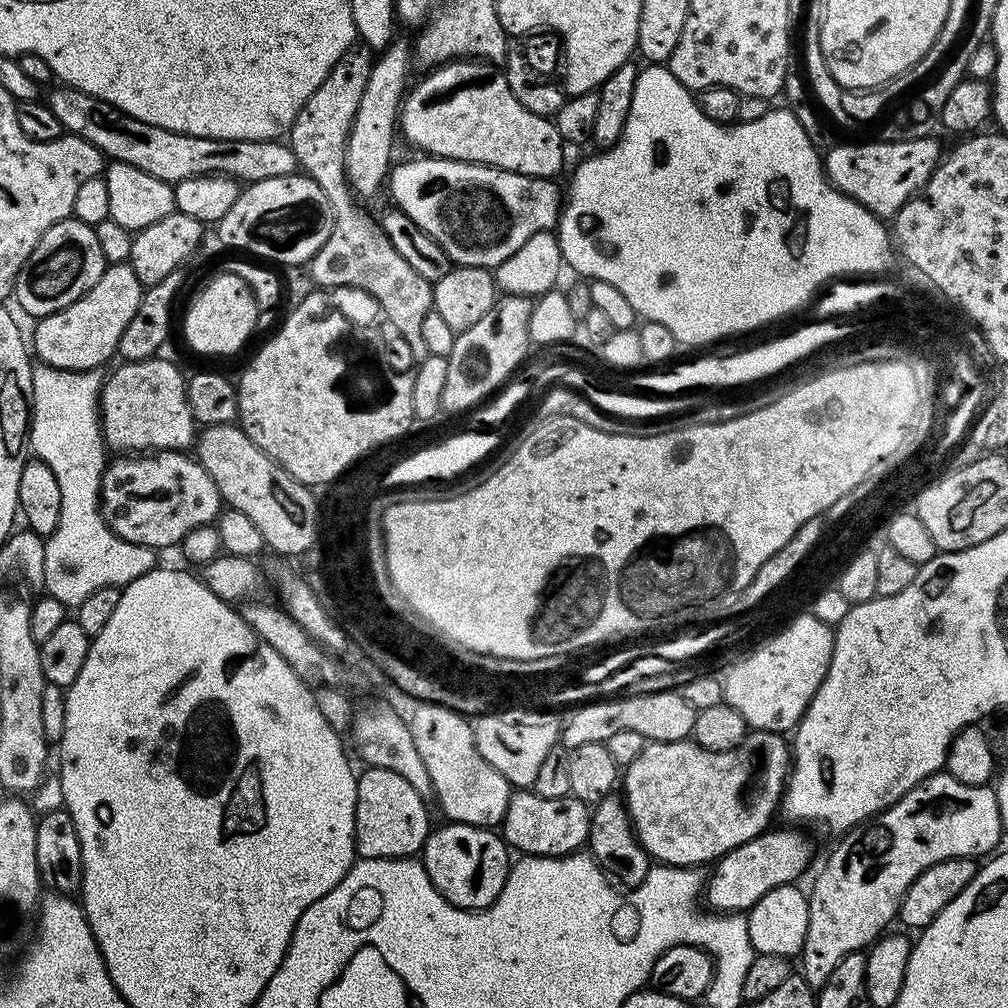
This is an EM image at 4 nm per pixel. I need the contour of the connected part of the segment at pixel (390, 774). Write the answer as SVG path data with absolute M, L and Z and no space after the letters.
M365 767L356 781L356 854L361 860L403 860L423 849L430 831L429 805L394 770Z

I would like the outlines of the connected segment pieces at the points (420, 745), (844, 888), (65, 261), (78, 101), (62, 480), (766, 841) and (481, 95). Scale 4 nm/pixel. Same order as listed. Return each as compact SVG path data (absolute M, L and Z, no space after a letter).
M417 703L408 720L408 729L414 738L422 763L430 774L435 803L445 812L449 821L473 824L479 828L492 828L503 821L506 806L513 794L513 787L478 754L474 746L471 723L461 713L441 704Z
M941 770L933 776L927 776L922 782L918 782L918 786L914 786L914 790L910 790L902 798L898 798L898 802L894 802L886 810L882 810L878 815L871 816L862 824L857 824L855 828L848 829L839 837L840 840L836 844L836 849L828 856L828 861L824 864L824 869L816 876L816 881L812 884L812 892L807 893L808 898L808 929L806 930L806 938L804 939L804 948L799 954L798 964L799 975L813 990L818 990L826 982L826 978L830 978L830 974L834 974L834 966L838 966L838 962L842 962L842 958L846 958L846 954L851 952L864 952L869 946L876 943L881 936L885 935L887 926L891 920L897 919L900 903L906 894L906 890L910 890L910 886L914 882L914 878L918 878L918 874L922 874L922 870L930 870L930 866L934 866L938 862L946 862L950 858L969 858L987 857L989 854L995 853L1001 847L1000 835L1005 835L1006 829L1002 826L1002 818L1000 817L1000 807L998 806L998 798L995 791L991 787L979 784L978 786L970 786L966 782L958 782L958 778L954 778L947 772Z
M75 218L63 220L42 234L38 246L34 246L30 258L26 258L16 279L14 300L32 318L49 316L82 298L82 294L86 294L86 290L90 290L90 286L102 278L105 267L106 261L102 246L98 246L95 227Z
M56 86L52 90L53 92L46 98L46 105L61 123L65 133L86 138L86 142L90 142L98 151L103 152L109 161L117 160L126 162L130 166L138 166L138 170L146 170L146 174L173 186L182 183L183 180L192 180L195 176L230 176L237 182L257 184L266 178L293 175L298 168L291 148L280 138L274 140L219 140L218 138L191 136L174 130L166 130L162 126L150 126L150 122L142 122L138 118L118 110L110 102L80 92L76 88Z
M37 363L32 370L32 394L30 397L30 448L33 448L35 459L42 461L46 466L50 466L50 470L54 470L54 478L58 478L58 490L62 490L62 514L58 518L58 526L54 530L54 534L47 537L43 541L44 549L44 579L42 588L47 595L52 596L58 602L64 604L65 609L76 610L86 598L90 598L96 591L103 588L123 589L124 585L134 582L142 574L151 572L157 567L157 553L151 548L135 544L134 542L126 542L118 534L114 534L114 530L110 530L110 526L104 520L104 515L100 512L100 479L104 476L104 465L106 463L106 445L104 442L104 434L100 431L100 390L102 387L102 376L99 371L91 372L71 372L70 370L62 370L61 368L51 368L48 364Z
M784 826L775 830L768 829L762 835L755 836L750 842L743 843L742 846L736 847L734 850L727 852L724 856L715 863L714 872L709 874L704 888L705 899L709 900L709 907L718 912L733 913L746 912L762 898L762 895L768 894L770 890L776 889L778 886L795 883L799 881L802 872L807 868L812 854L810 852L810 844L807 838L800 833L799 829Z
M461 58L459 60L449 60L448 63L442 64L431 69L429 76L424 76L420 81L411 85L410 91L403 97L402 107L399 110L398 128L404 136L416 148L421 148L421 153L427 154L432 158L442 160L465 160L471 164L489 164L491 168L501 168L502 170L510 170L518 174L526 174L527 176L543 176L545 178L559 177L559 172L564 168L564 148L566 142L558 134L555 123L549 117L539 116L530 110L526 110L526 106L522 106L522 102L518 102L518 98L514 98L514 90L510 90L507 75L503 71L496 72L497 65L492 62L485 62L475 58Z

